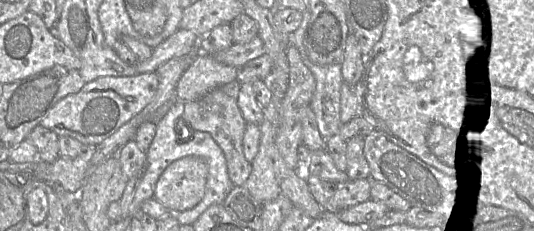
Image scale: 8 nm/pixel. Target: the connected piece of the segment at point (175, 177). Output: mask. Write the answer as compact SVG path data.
M187 156L168 165L159 177L153 198L172 213L189 210L203 198L208 175L206 161Z

